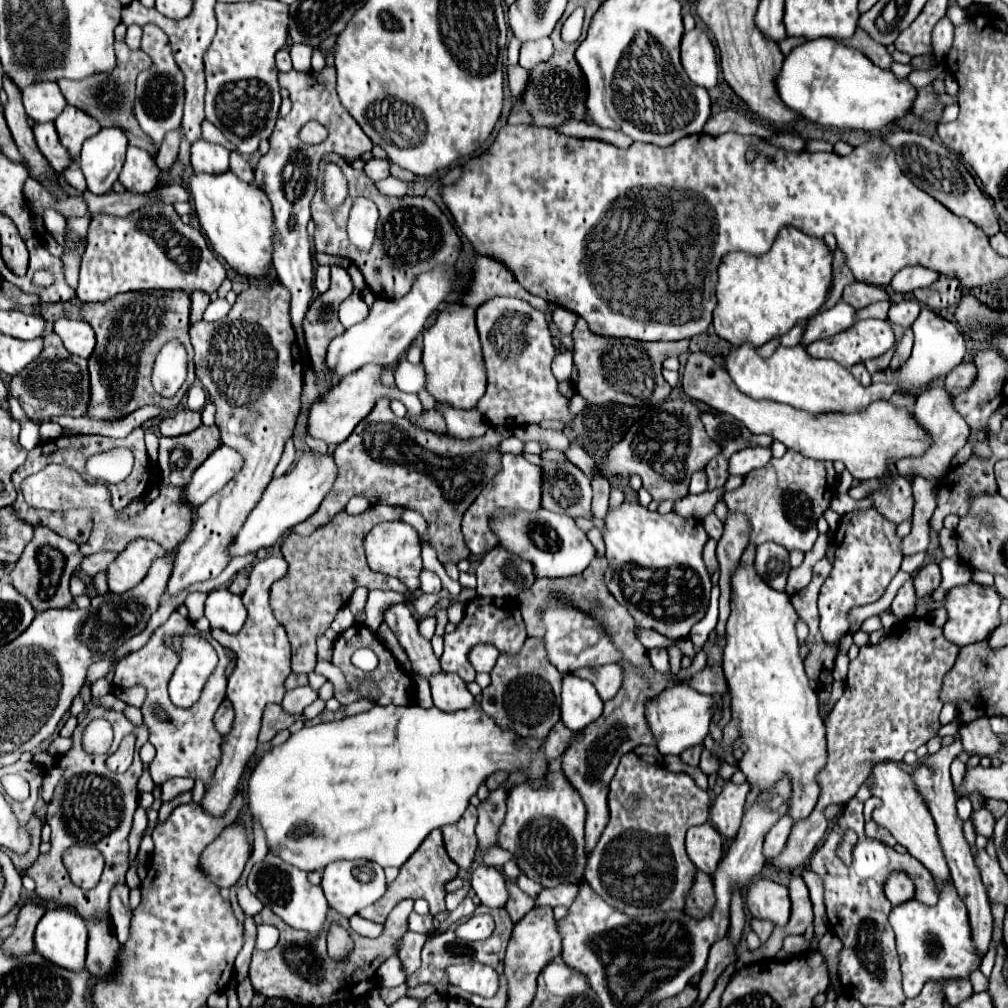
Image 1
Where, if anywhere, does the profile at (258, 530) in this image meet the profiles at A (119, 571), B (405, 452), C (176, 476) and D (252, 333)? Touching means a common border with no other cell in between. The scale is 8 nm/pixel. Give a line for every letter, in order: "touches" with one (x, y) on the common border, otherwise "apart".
A: apart
B: touches (323, 497)
C: apart
D: touches (245, 519)

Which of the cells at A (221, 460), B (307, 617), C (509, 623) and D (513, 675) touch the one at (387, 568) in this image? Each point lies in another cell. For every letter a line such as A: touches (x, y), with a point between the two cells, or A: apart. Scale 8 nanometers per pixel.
A: apart
B: touches (367, 561)
C: apart
D: apart

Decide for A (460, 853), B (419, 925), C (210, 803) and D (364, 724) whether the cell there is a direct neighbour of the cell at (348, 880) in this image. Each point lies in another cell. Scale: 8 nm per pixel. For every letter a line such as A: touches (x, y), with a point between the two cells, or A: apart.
A: apart
B: apart
C: apart
D: touches (355, 859)

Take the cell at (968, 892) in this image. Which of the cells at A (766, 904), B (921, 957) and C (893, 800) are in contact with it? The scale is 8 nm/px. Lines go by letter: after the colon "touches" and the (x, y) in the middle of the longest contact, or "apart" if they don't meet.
A: apart
B: touches (967, 916)
C: touches (935, 824)

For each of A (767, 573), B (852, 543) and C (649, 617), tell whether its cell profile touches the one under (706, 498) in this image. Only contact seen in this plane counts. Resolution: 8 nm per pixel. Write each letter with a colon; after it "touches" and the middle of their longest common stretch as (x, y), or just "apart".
A: apart
B: apart
C: touches (687, 517)

